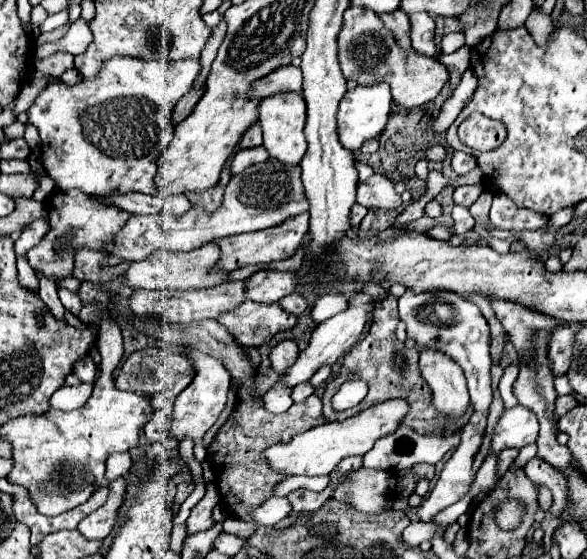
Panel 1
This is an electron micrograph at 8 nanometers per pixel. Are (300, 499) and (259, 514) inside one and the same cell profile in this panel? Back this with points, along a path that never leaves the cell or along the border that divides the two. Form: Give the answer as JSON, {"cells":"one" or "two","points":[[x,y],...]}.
{"cells":"two","points":[[274,526],[278,522],[282,521],[285,517],[287,517],[292,511],[291,504],[289,503],[287,497]]}

